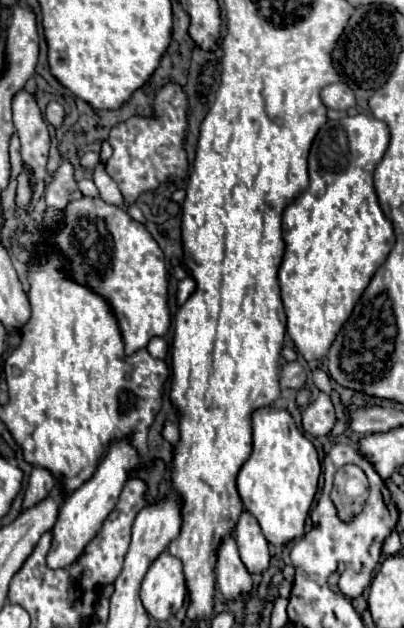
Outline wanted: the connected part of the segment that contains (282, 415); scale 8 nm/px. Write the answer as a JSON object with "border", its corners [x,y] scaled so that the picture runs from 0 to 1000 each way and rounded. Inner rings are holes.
{"border":[[[634,651],[624,658],[624,683],[629,715],[589,753],[589,785],[609,814],[639,826],[663,865],[703,868],[752,852],[752,833],[787,782],[787,760],[797,750],[787,718],[738,683],[713,651]]]}

